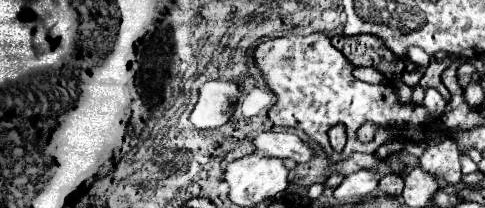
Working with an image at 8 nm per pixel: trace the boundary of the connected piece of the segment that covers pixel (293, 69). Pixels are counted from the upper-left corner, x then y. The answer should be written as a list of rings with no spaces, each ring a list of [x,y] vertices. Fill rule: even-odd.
[[[286,33],[284,37],[264,41],[254,51],[254,59],[268,87],[278,95],[276,105],[268,111],[268,119],[274,125],[302,129],[306,135],[310,135],[316,143],[324,147],[330,161],[334,163],[344,161],[344,157],[352,155],[354,151],[374,153],[374,149],[390,141],[392,133],[404,135],[410,141],[424,143],[432,131],[440,129],[440,121],[428,119],[420,105],[400,105],[396,99],[394,85],[352,83],[350,61],[330,43],[330,37],[326,33],[312,33],[306,37]],[[366,121],[372,121],[374,125],[382,127],[374,133],[374,139],[370,143],[358,141],[358,129]],[[336,123],[346,125],[348,141],[342,151],[334,151],[328,143],[328,129]]]

